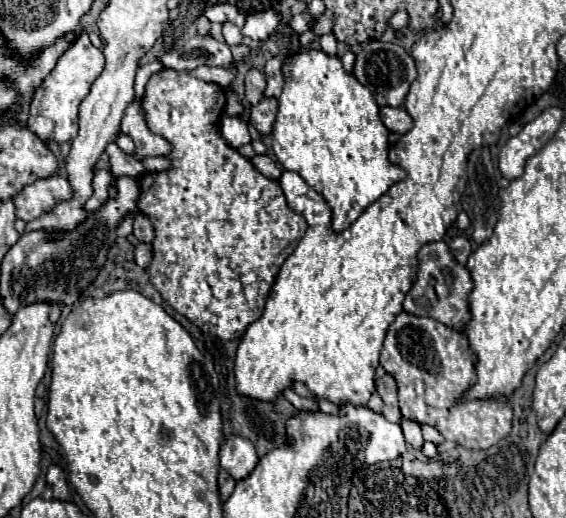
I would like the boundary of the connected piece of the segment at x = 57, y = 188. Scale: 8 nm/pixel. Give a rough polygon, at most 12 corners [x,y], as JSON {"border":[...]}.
{"border":[[62,176],[40,178],[16,196],[16,214],[36,220],[72,196]]}

